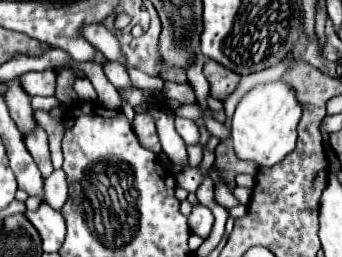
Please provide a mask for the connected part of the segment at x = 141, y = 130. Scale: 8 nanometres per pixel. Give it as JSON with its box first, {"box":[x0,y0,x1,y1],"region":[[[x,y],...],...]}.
{"box":[134,114,162,154],"region":[[[136,114],[134,118],[134,132],[140,138],[140,144],[148,150],[152,150],[154,154],[162,152],[160,138],[154,126],[154,118],[150,118],[150,114]]]}

